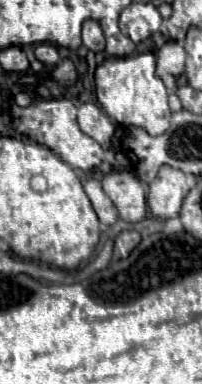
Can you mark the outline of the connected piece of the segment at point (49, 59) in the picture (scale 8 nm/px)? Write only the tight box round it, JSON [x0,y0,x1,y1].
[35,43,59,67]

